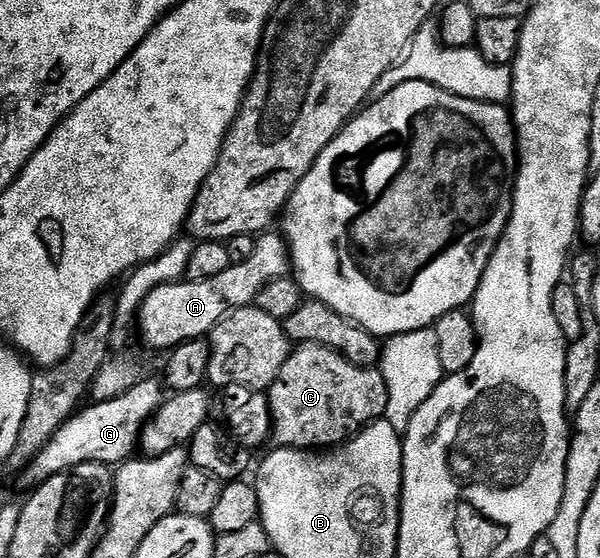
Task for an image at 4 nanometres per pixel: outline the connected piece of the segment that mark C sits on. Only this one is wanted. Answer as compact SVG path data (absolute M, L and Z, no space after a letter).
M301 343L291 348L286 365L282 365L282 369L278 373L278 377L273 381L272 386L266 392L268 396L268 404L272 410L272 434L271 442L277 448L291 447L294 451L311 451L313 449L331 449L339 447L340 444L348 442L354 436L364 430L369 423L376 422L377 419L384 418L386 413L386 401L388 400L388 390L386 389L386 381L384 375L376 367L359 367L354 365L346 357L342 357L339 351L330 349L326 345L318 345L317 343Z

